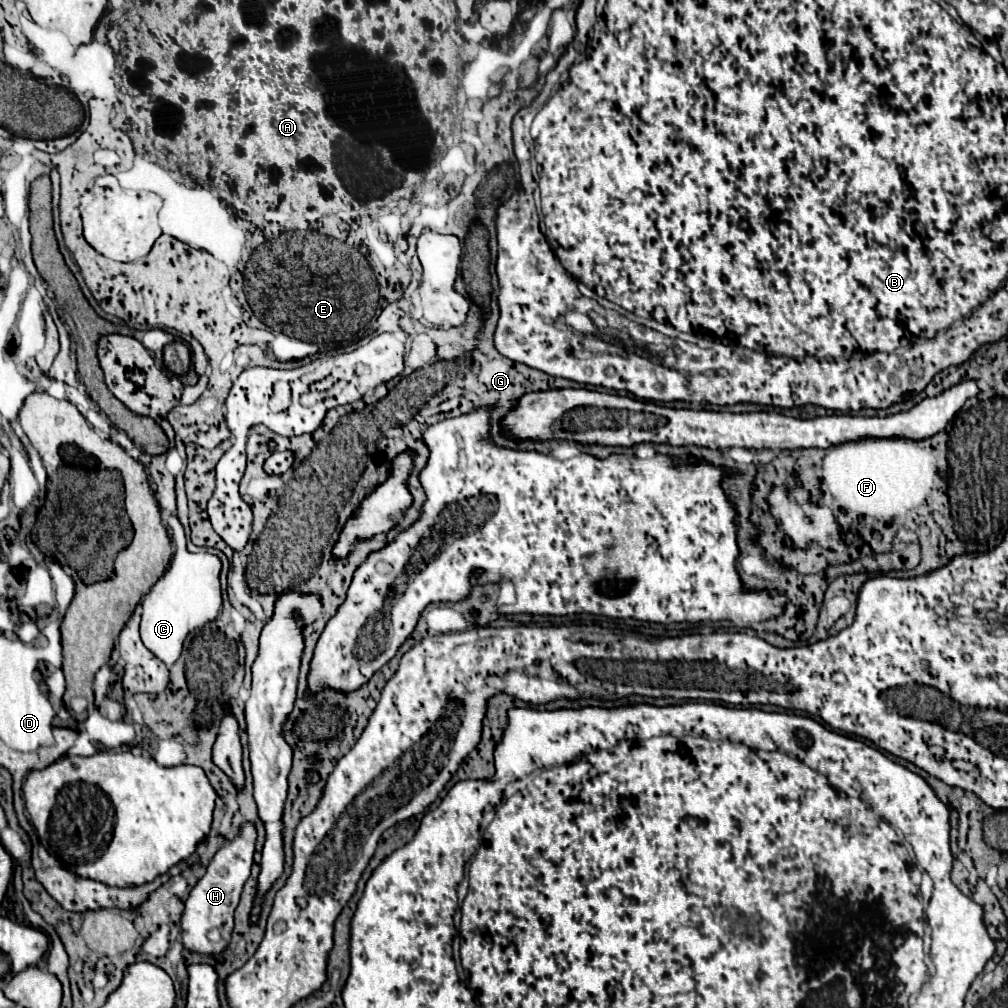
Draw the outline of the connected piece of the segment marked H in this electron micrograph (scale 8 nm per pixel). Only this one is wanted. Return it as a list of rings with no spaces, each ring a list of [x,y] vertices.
[[[244,824],[238,836],[228,846],[216,852],[216,856],[208,864],[206,874],[192,888],[190,898],[186,900],[186,910],[180,920],[180,944],[192,954],[220,956],[228,948],[232,926],[234,926],[232,914],[234,914],[234,908],[238,906],[242,886],[250,876],[254,842],[256,842],[254,824]]]

